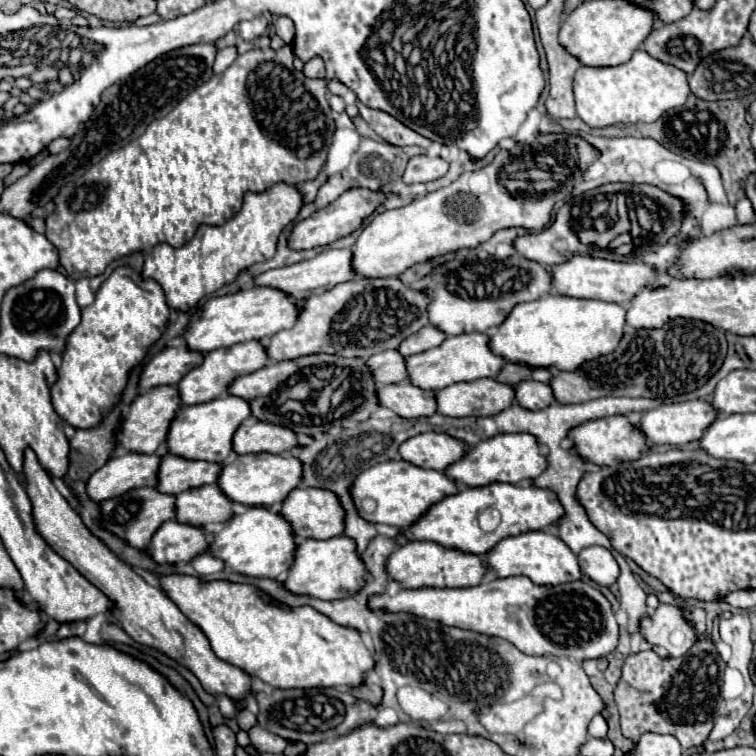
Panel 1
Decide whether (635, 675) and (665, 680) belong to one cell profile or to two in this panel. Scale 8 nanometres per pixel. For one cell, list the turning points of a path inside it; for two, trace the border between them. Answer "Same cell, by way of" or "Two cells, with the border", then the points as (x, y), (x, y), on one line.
Same cell, by way of (647, 684)

